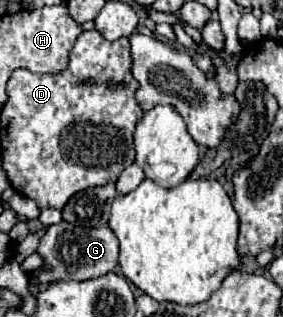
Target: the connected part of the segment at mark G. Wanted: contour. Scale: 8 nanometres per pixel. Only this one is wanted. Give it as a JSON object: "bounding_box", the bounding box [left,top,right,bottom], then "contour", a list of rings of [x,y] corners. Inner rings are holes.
{"bounding_box":[27,222,119,294],"contour":[[[69,222],[51,224],[47,226],[47,232],[41,236],[37,246],[37,254],[43,258],[43,266],[49,266],[49,270],[41,270],[41,274],[37,274],[37,286],[33,286],[33,282],[27,286],[29,294],[45,290],[49,282],[61,282],[61,280],[85,282],[89,278],[99,278],[101,274],[107,274],[117,266],[117,252],[119,252],[119,242],[115,234],[109,230],[109,226],[83,228]]]}

